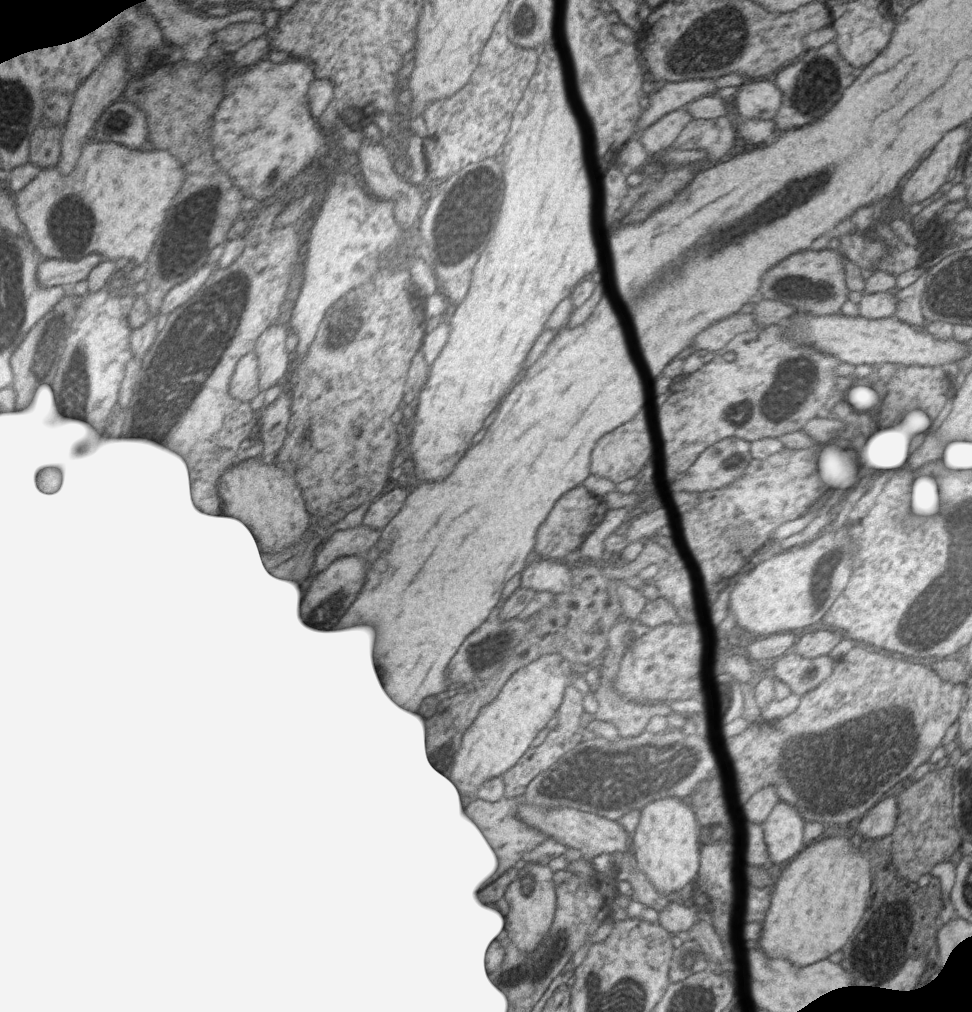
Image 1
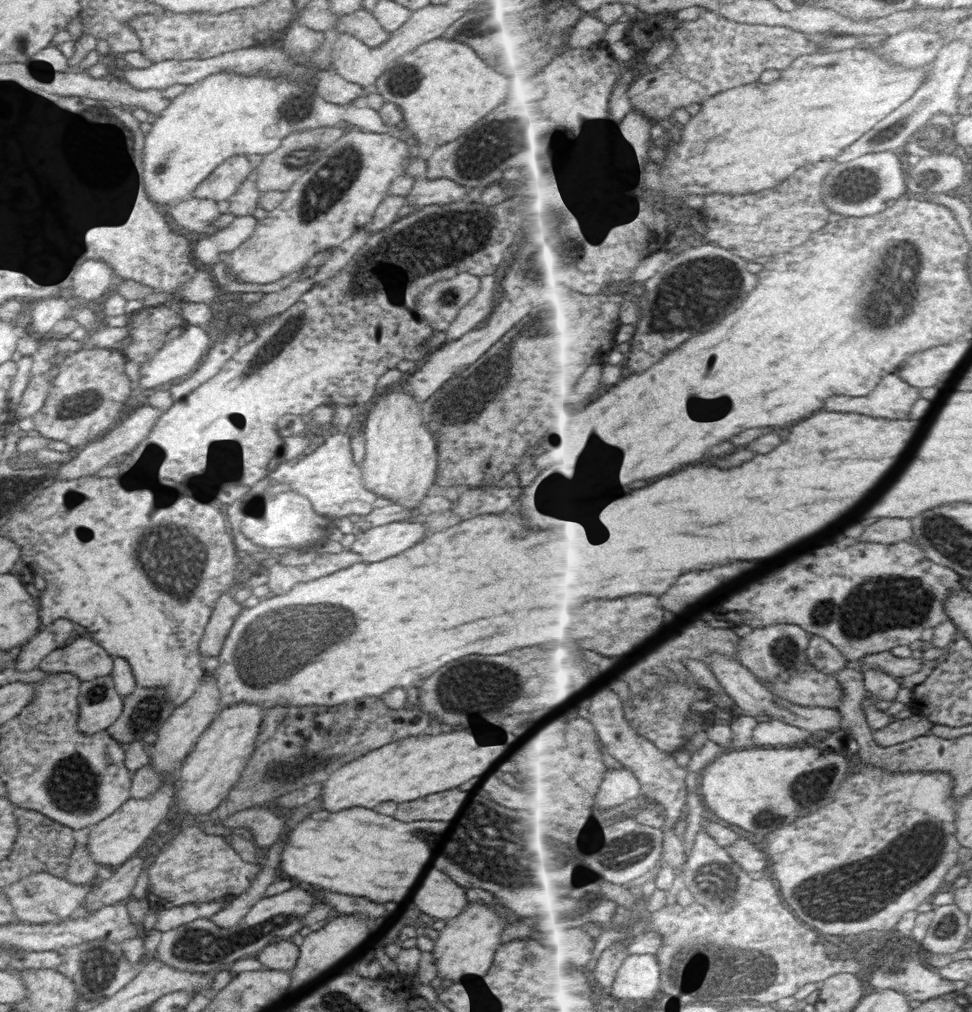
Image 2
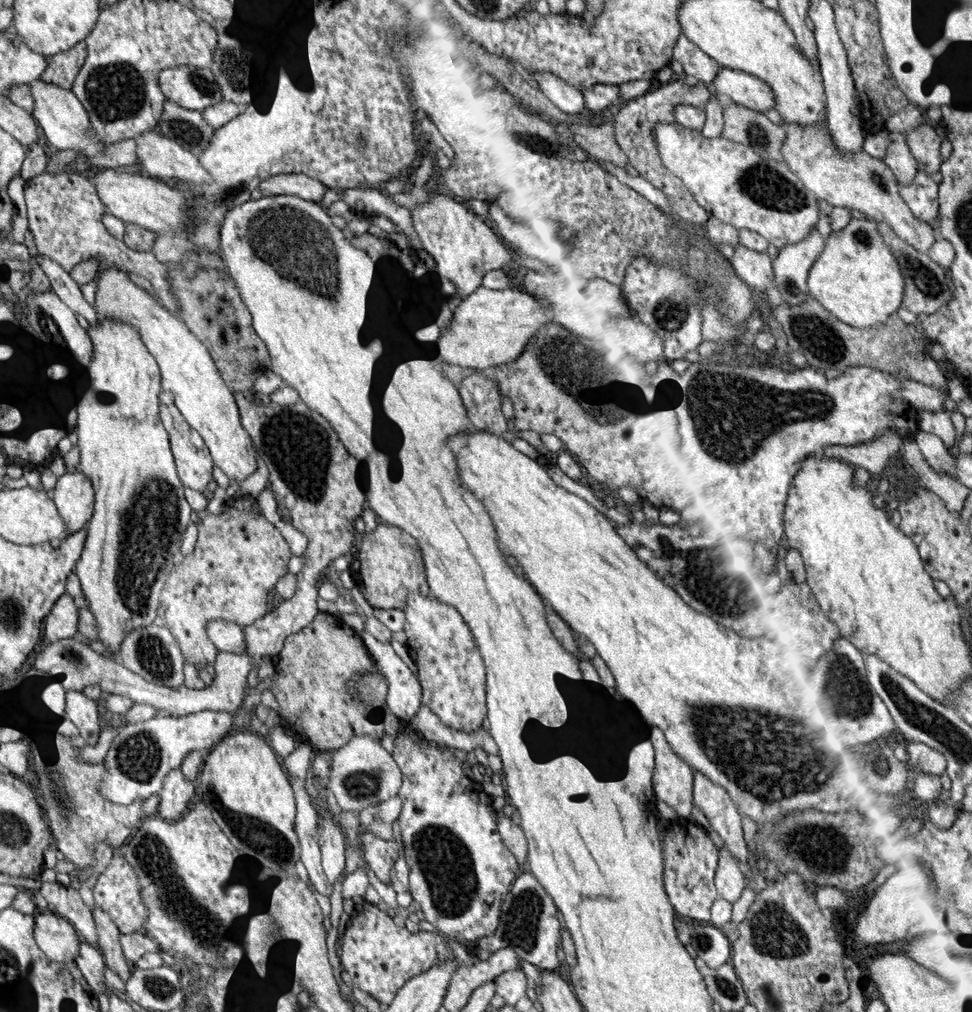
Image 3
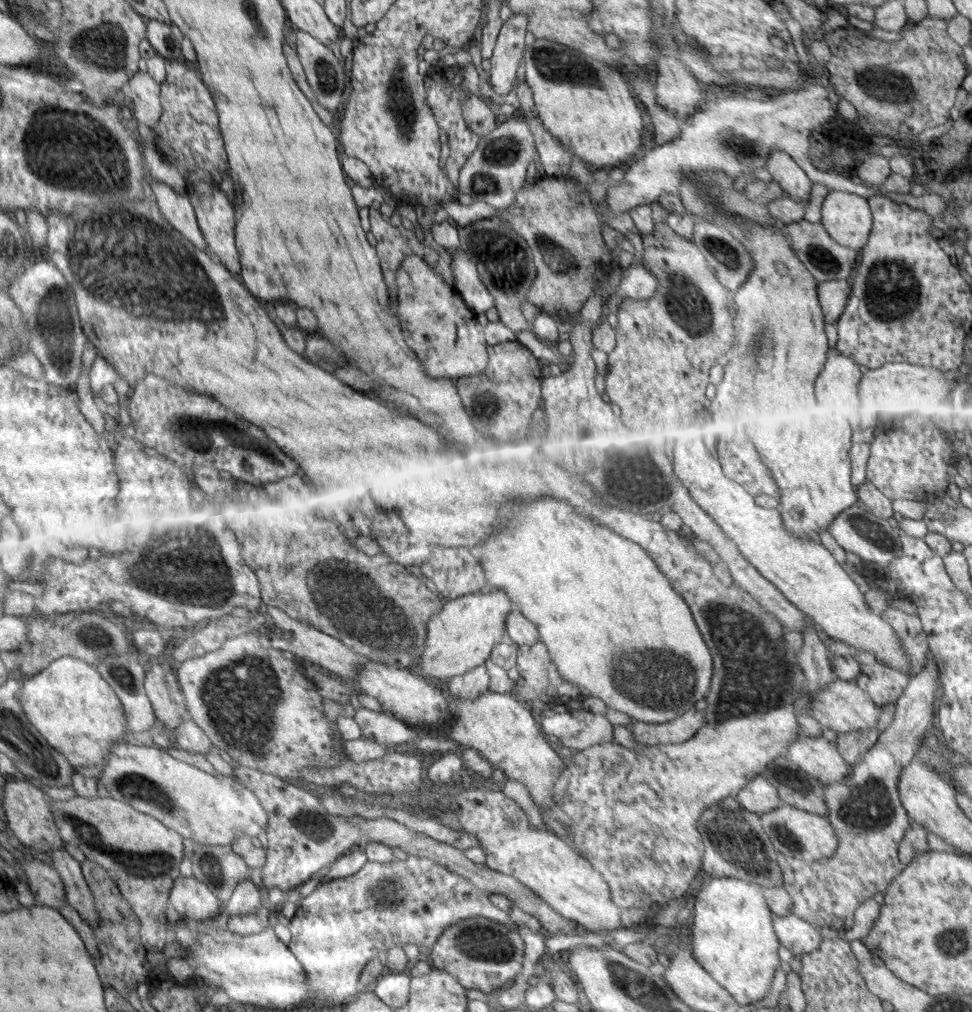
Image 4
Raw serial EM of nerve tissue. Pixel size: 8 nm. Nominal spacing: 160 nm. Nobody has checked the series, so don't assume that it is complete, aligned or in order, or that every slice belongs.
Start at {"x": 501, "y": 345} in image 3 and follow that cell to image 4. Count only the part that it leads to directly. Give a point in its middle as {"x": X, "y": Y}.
{"x": 462, "y": 635}

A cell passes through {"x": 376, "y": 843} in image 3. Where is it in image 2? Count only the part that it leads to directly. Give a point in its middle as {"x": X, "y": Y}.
{"x": 895, "y": 666}

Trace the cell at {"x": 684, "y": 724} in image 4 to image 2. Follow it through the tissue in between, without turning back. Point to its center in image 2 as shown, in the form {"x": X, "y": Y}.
{"x": 220, "y": 624}

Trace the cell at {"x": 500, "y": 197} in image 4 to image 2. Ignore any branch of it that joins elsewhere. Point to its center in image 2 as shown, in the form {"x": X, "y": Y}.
{"x": 775, "y": 652}

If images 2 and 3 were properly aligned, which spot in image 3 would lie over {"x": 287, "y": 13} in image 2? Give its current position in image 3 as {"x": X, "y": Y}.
{"x": 913, "y": 109}

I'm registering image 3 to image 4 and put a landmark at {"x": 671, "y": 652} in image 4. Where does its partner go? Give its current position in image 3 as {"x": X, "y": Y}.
{"x": 256, "y": 254}

